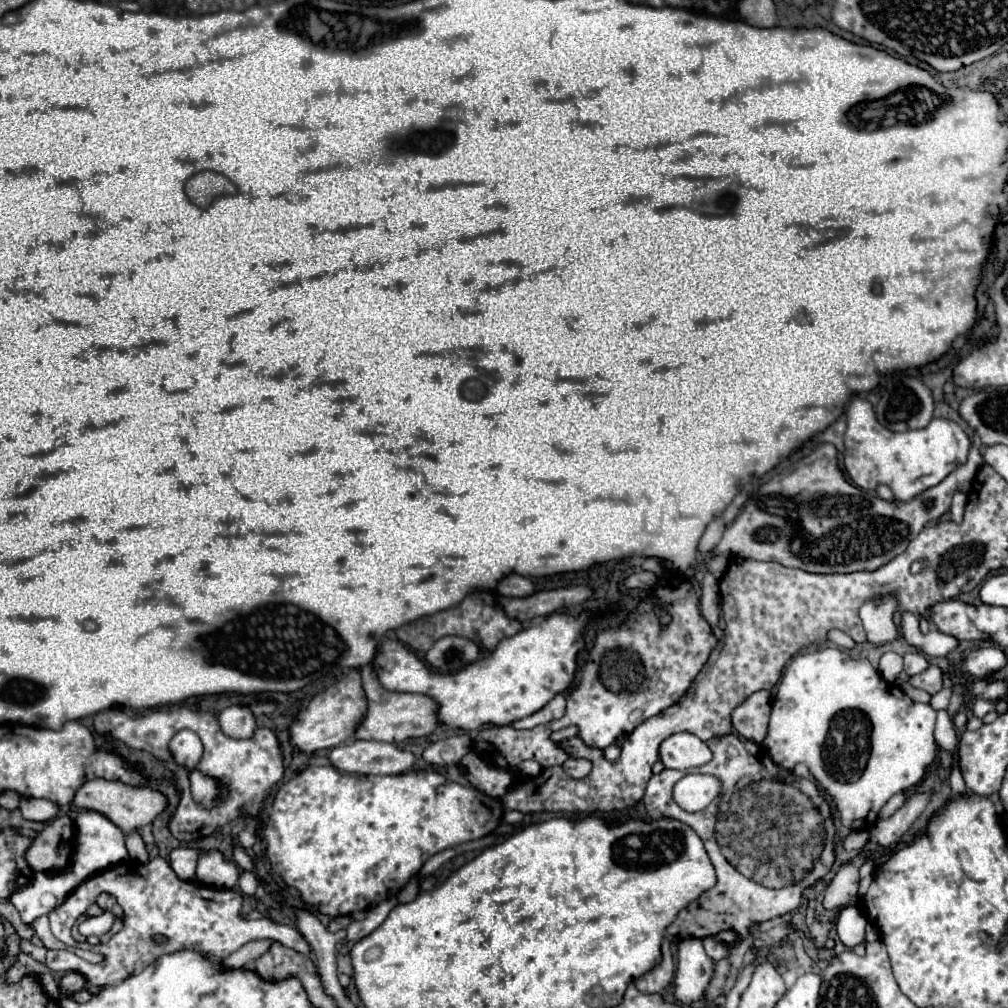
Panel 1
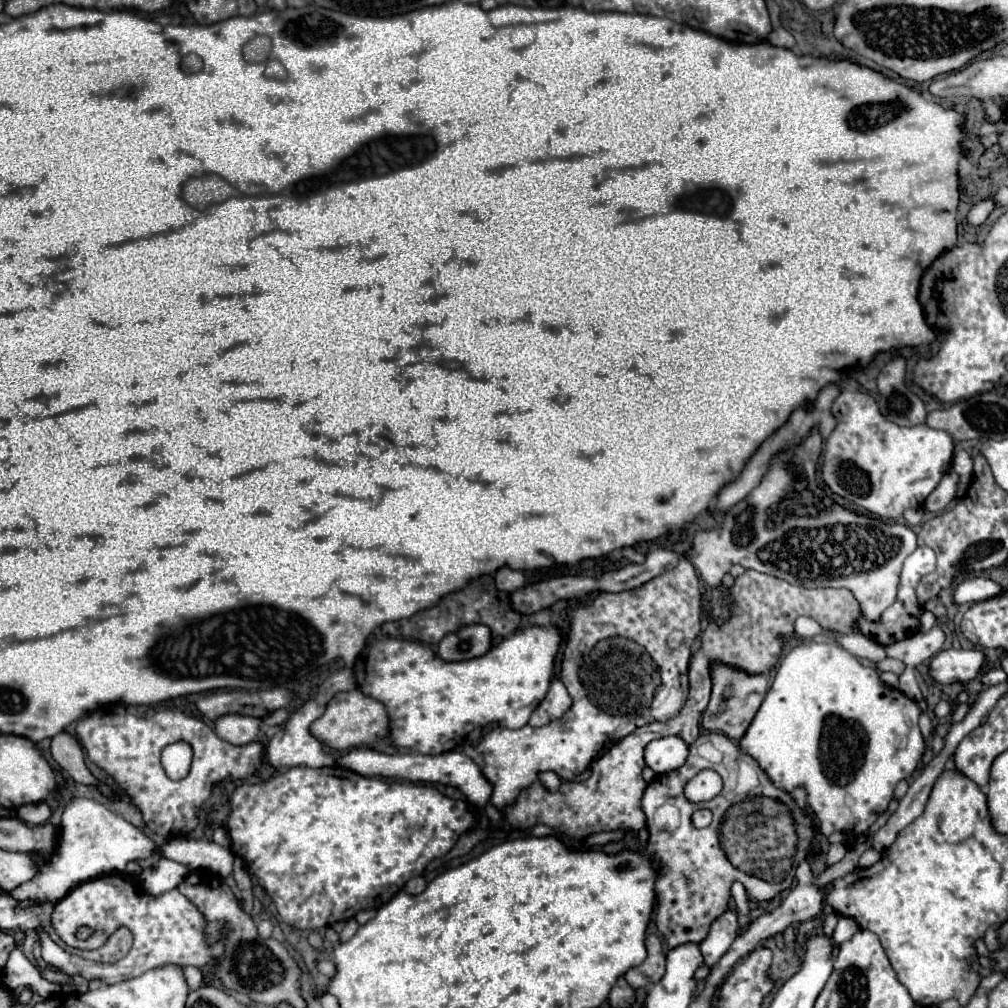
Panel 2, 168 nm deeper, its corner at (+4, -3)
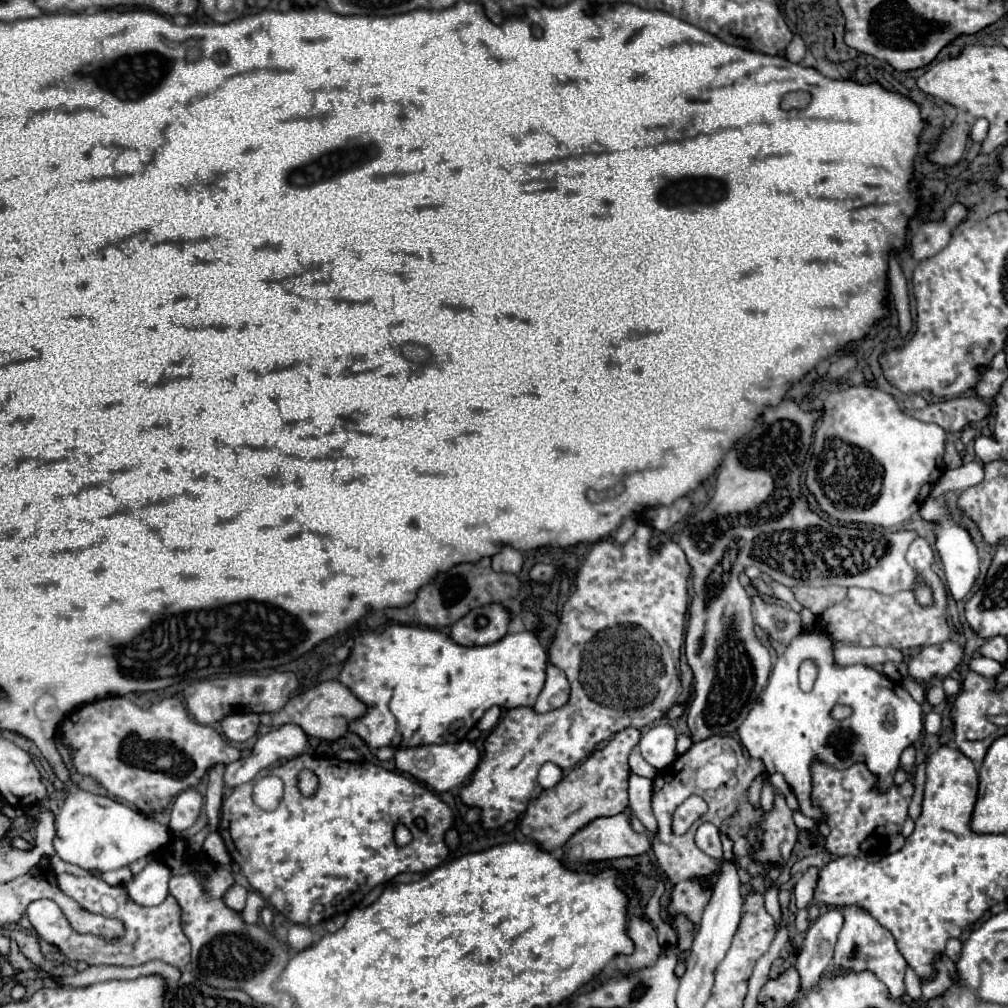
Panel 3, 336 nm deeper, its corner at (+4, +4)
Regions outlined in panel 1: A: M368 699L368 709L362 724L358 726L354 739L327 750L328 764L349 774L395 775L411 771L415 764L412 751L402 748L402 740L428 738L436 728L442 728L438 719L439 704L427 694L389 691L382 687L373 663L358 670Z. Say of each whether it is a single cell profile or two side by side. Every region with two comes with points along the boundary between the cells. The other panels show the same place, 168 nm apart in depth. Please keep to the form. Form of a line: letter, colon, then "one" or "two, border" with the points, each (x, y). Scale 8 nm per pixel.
A: two, border (354, 738), (388, 741), (398, 744)

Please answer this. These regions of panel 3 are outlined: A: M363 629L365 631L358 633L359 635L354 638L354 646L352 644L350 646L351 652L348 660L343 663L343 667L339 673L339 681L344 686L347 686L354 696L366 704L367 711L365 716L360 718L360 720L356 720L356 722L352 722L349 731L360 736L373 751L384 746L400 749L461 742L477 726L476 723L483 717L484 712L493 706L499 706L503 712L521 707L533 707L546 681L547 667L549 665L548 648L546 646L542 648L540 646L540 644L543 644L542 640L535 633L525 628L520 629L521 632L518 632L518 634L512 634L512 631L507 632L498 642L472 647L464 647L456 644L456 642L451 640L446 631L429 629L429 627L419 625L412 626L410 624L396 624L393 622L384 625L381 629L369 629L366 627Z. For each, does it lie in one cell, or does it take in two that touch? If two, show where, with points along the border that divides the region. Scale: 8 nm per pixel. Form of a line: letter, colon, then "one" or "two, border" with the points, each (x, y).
A: one

